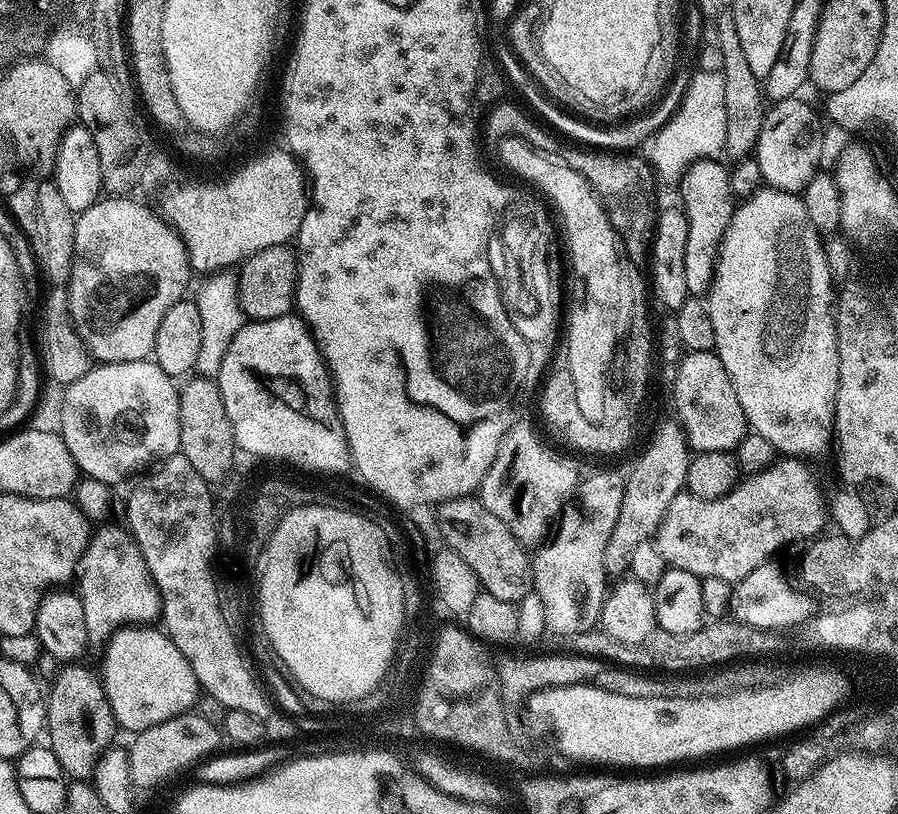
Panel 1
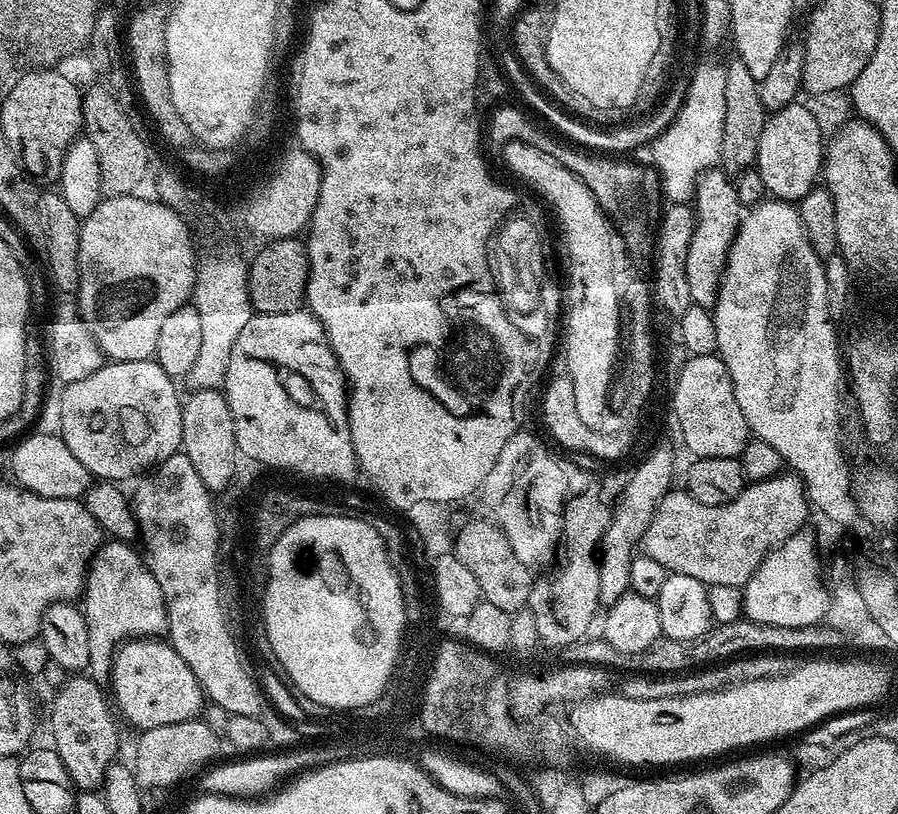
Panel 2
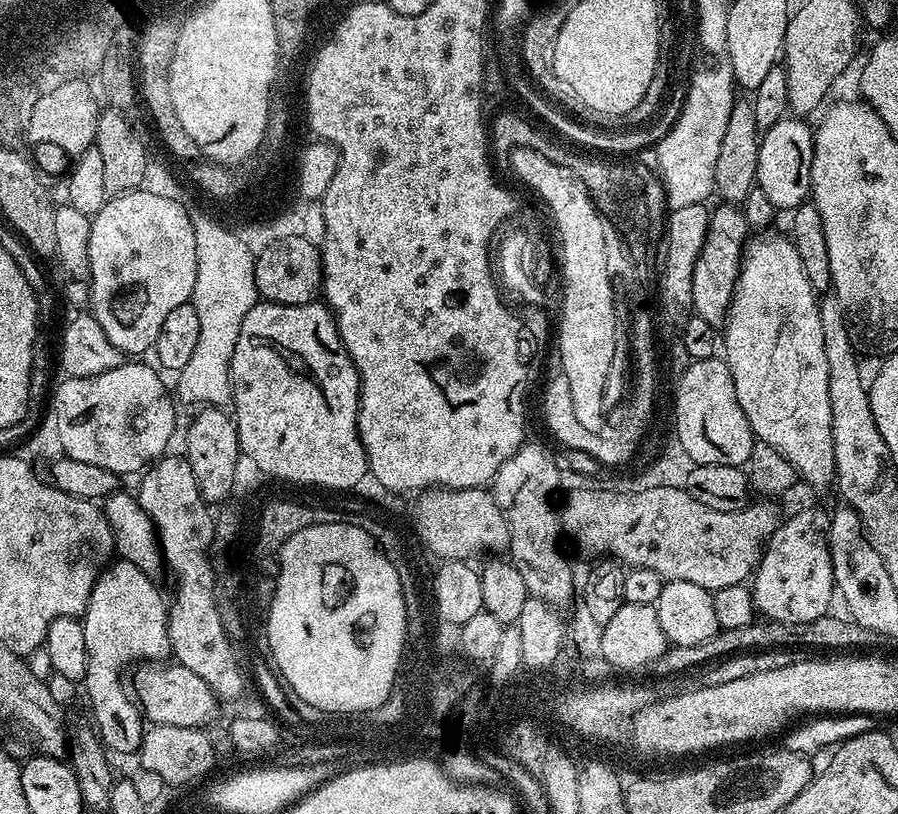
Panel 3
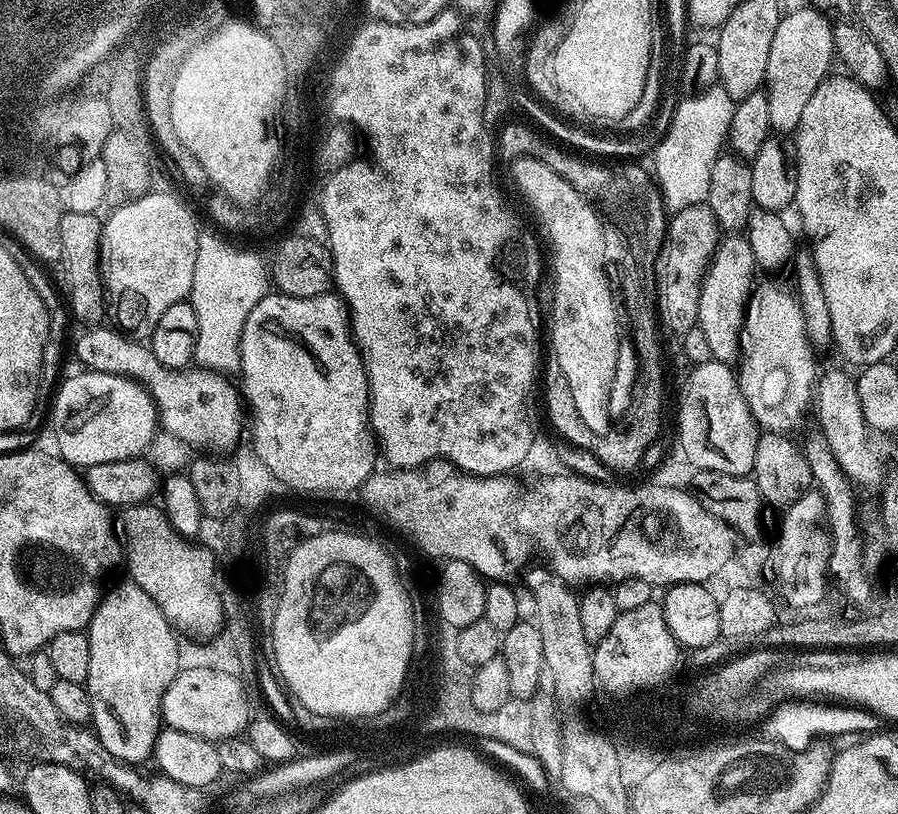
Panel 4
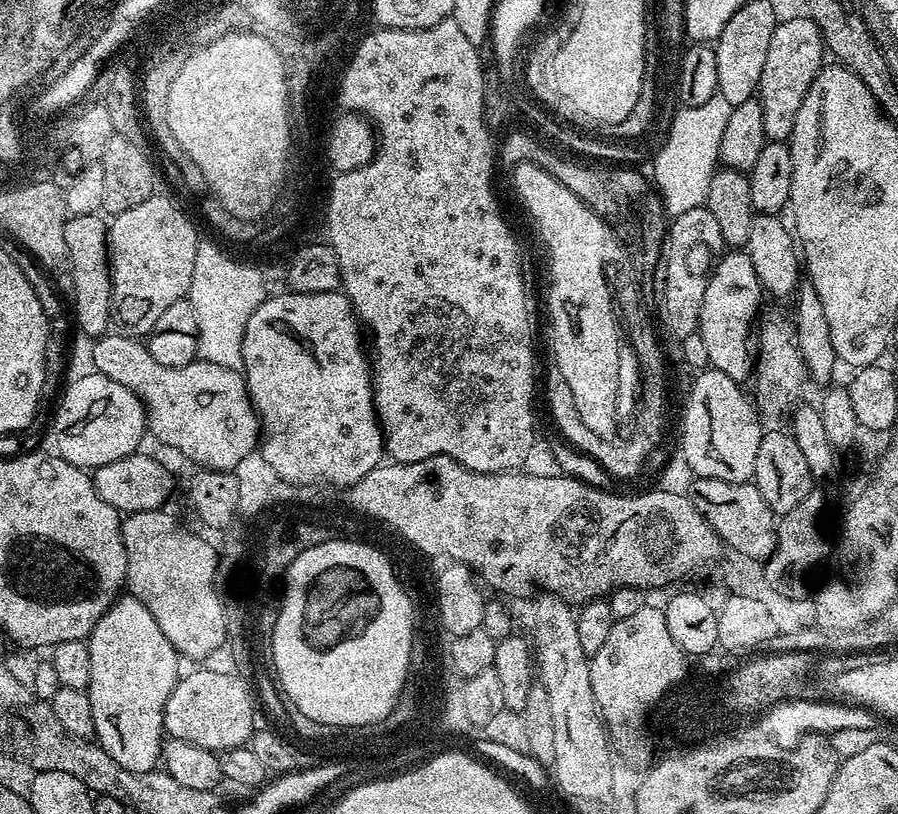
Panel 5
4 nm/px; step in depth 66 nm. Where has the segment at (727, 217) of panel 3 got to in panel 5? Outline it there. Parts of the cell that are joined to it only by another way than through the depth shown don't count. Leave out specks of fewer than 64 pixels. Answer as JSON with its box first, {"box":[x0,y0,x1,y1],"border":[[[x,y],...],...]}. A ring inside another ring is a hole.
{"box":[698,251,762,382],"border":[[[725,251],[717,259],[712,274],[708,277],[698,331],[702,342],[706,342],[709,365],[737,382],[744,382],[754,372],[754,352],[751,347],[748,349],[748,339],[751,336],[753,339],[754,336],[760,296],[762,297],[760,279],[758,274],[754,274],[754,262],[750,262],[747,251]]]}

